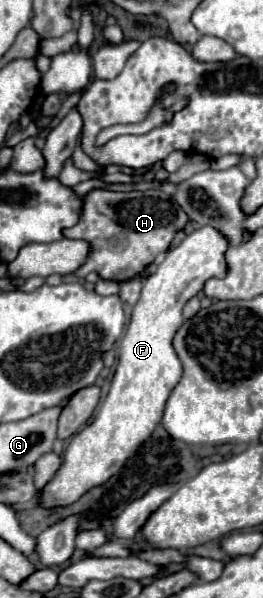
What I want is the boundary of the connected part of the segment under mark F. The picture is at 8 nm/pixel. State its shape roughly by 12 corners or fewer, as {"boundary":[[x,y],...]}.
{"boundary":[[196,227],[144,281],[108,397],[44,507],[116,475],[182,377],[172,337],[228,241]]}

